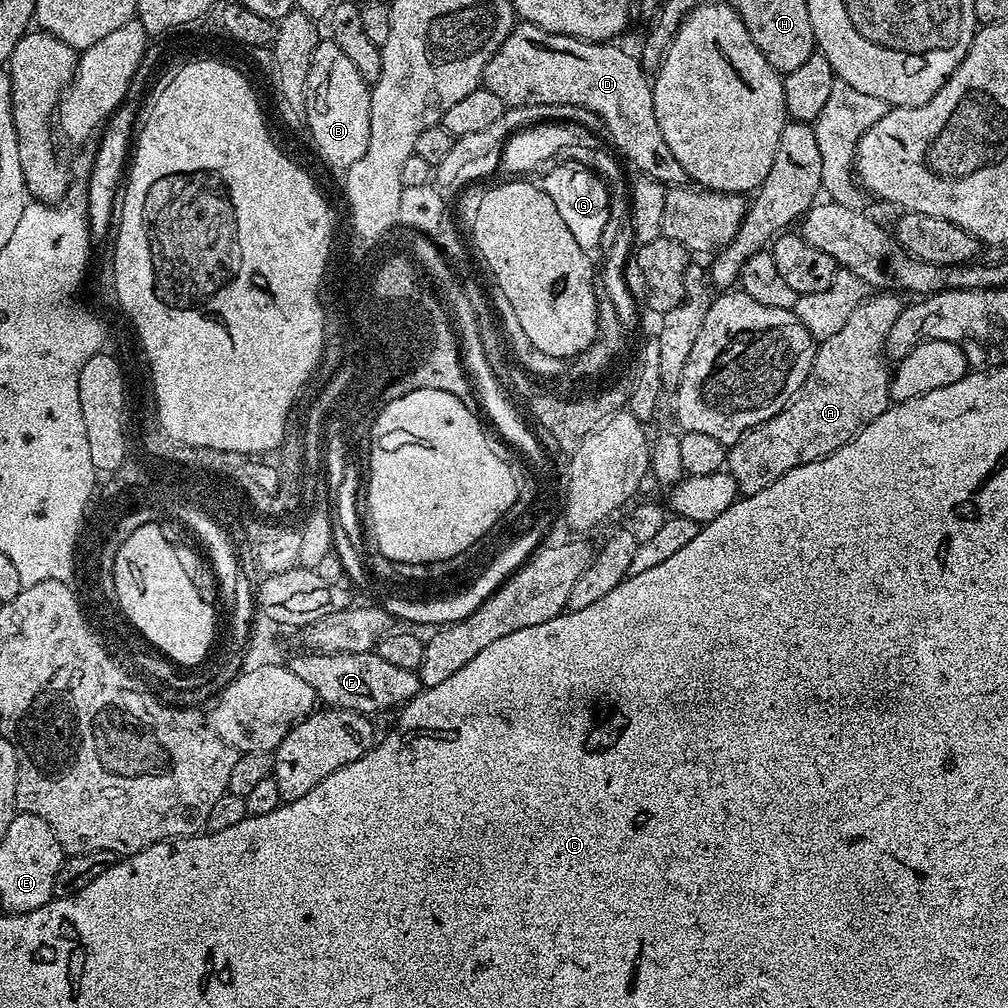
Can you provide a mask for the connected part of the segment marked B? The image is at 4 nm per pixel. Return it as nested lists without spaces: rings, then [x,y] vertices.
[[[330,38],[321,39],[314,50],[314,58],[310,58],[310,74],[306,78],[305,114],[308,116],[307,135],[312,135],[312,144],[316,152],[332,168],[346,170],[366,154],[366,146],[370,142],[370,85],[358,74],[358,66],[338,50],[338,46]]]

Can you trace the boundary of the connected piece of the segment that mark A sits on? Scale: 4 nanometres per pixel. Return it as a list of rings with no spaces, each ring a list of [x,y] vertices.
[[[888,290],[869,295],[863,304],[856,307],[854,314],[850,314],[846,326],[842,326],[838,334],[830,334],[830,338],[819,341],[810,374],[791,402],[778,414],[774,414],[774,418],[745,432],[728,448],[726,470],[734,478],[737,493],[741,497],[758,494],[758,490],[766,490],[770,482],[778,482],[778,478],[794,470],[794,466],[802,466],[806,462],[821,460],[830,455],[855,438],[870,422],[874,422],[878,414],[888,409],[892,372],[884,343],[890,334],[890,326],[894,326],[902,309],[900,300],[899,295]]]

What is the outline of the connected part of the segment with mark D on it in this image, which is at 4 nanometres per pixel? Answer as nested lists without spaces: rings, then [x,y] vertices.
[[[520,22],[508,35],[506,42],[498,46],[494,58],[486,62],[482,86],[490,90],[490,94],[502,98],[502,102],[509,108],[555,104],[588,108],[600,120],[603,131],[608,131],[613,144],[611,147],[625,161],[628,159],[637,168],[635,170],[637,173],[654,178],[665,186],[687,185],[689,178],[686,170],[682,170],[678,158],[670,154],[670,146],[666,146],[666,138],[662,138],[662,130],[658,130],[658,118],[654,118],[654,98],[649,73],[637,57],[635,60],[626,49],[619,48],[618,45],[616,42],[579,40],[573,36],[547,32],[537,24]]]

